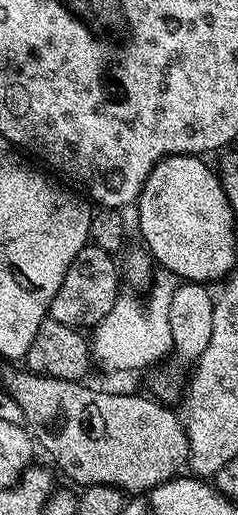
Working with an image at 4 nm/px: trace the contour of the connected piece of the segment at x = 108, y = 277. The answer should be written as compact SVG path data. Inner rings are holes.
M87 245L81 250L75 261L71 261L67 277L63 277L63 285L59 285L59 293L55 293L51 301L48 318L78 329L92 329L99 321L103 321L103 317L111 313L119 297L119 290L117 291L119 267L118 264L117 267L113 264L113 259L114 256L110 252L92 245Z

